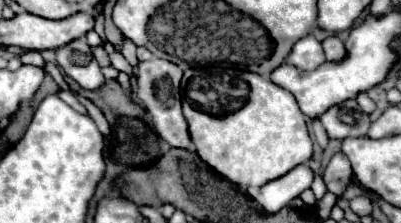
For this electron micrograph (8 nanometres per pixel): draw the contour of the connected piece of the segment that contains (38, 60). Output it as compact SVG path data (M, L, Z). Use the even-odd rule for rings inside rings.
M31 50L31 52L25 52L19 56L23 64L31 64L31 66L39 66L39 68L45 68L45 60L43 56L37 52L37 50Z

